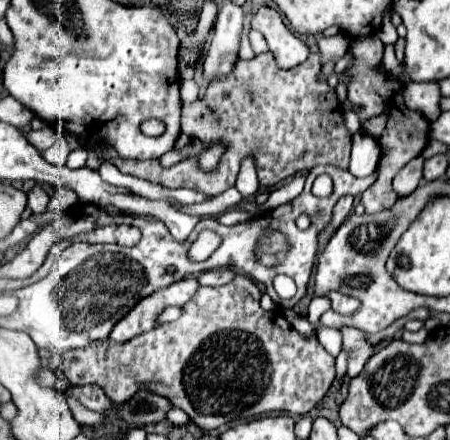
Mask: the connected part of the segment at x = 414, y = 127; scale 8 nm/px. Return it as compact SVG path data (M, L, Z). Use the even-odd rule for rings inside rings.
M377 36L357 38L355 42L351 42L351 52L355 54L357 62L353 68L347 70L353 76L347 98L355 106L361 106L361 110L355 110L361 118L361 128L369 132L379 142L379 146L385 150L385 154L381 154L381 160L379 160L381 174L377 182L369 190L365 190L361 196L361 204L365 206L365 212L373 214L377 210L385 210L397 200L397 194L391 188L391 180L409 160L417 158L417 154L421 154L423 148L427 146L429 122L423 118L423 114L413 112L405 106L403 90L397 80L393 80L387 72L379 72L373 68L383 58L383 42Z

